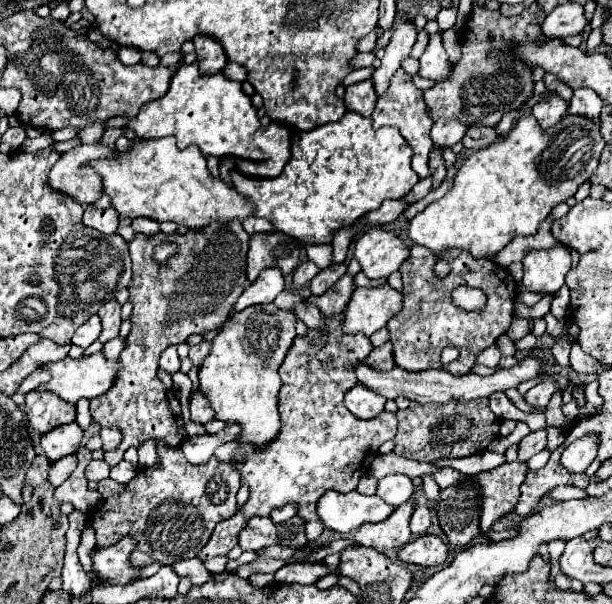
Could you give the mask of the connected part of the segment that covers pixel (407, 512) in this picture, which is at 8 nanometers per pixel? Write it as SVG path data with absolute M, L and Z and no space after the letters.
M410 499L404 505L396 507L386 521L374 525L372 523L362 525L354 535L356 545L374 547L380 553L406 545L410 541L410 517L414 507L416 503Z

